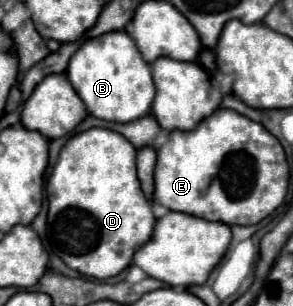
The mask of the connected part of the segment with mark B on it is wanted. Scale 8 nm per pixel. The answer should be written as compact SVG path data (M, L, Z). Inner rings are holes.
M109 31L105 35L87 39L71 57L67 79L81 95L87 111L105 121L129 123L145 117L155 95L151 67L141 59L137 45L125 31Z

